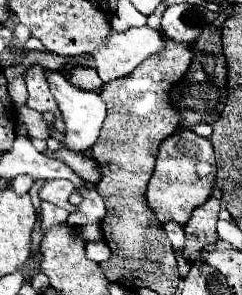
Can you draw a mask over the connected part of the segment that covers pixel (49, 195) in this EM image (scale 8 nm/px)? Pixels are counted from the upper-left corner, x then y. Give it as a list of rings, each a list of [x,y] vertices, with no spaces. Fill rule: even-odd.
[[[47,180],[45,186],[39,190],[39,198],[45,202],[51,202],[55,206],[65,208],[69,214],[75,214],[77,208],[69,204],[69,192],[73,192],[73,184],[69,180]]]

